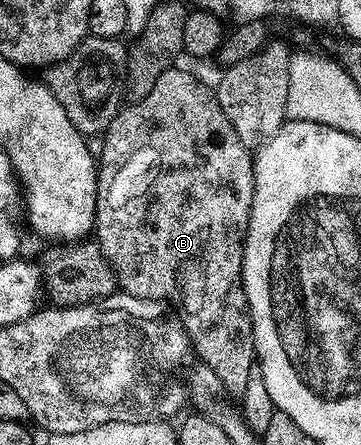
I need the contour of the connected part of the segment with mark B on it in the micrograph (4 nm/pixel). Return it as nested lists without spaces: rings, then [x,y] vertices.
[[[174,67],[163,71],[163,75],[159,75],[159,79],[155,79],[155,87],[151,87],[151,91],[147,91],[147,95],[143,95],[143,99],[133,101],[118,109],[115,119],[111,119],[109,128],[104,134],[105,146],[99,155],[99,164],[97,166],[97,219],[95,222],[95,240],[97,246],[103,251],[103,255],[109,260],[109,265],[113,269],[113,273],[117,277],[117,283],[120,292],[138,297],[143,303],[146,301],[160,301],[174,305],[175,315],[181,320],[181,326],[185,328],[185,333],[189,337],[189,344],[192,352],[195,354],[196,360],[202,361],[207,367],[211,367],[211,371],[215,371],[215,375],[219,375],[219,379],[223,383],[226,393],[230,398],[239,399],[243,395],[243,390],[247,387],[247,375],[251,375],[251,371],[255,368],[255,354],[253,352],[253,324],[249,318],[249,304],[245,298],[245,284],[241,281],[241,264],[243,263],[243,251],[245,250],[245,236],[249,230],[249,216],[251,215],[251,203],[253,202],[253,153],[248,149],[246,138],[240,137],[235,131],[235,127],[231,123],[231,119],[227,119],[227,115],[223,111],[223,107],[219,103],[216,92],[212,88],[209,89],[196,77],[193,73],[188,73],[185,69]]]

